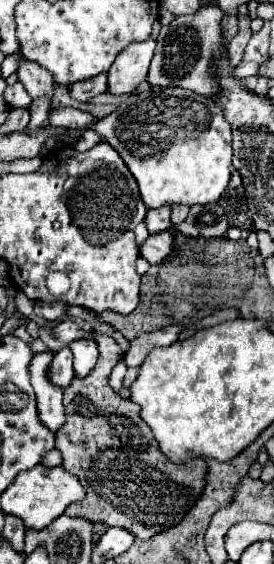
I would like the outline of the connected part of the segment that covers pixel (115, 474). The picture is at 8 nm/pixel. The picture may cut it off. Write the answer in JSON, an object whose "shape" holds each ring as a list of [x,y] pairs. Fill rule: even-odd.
{"shape":[[[97,334],[97,346],[99,346],[99,360],[93,372],[79,380],[75,378],[69,388],[63,390],[63,406],[67,422],[61,430],[57,430],[57,450],[63,454],[63,468],[71,474],[75,474],[85,488],[85,498],[81,502],[71,504],[65,514],[71,518],[85,518],[89,522],[101,522],[105,526],[117,526],[123,530],[129,530],[137,538],[151,538],[175,524],[179,524],[185,516],[185,512],[195,504],[199,498],[203,486],[205,486],[205,460],[195,458],[191,464],[171,464],[157,448],[155,438],[149,430],[149,426],[139,418],[139,406],[131,400],[123,400],[119,394],[115,394],[107,382],[113,366],[123,358],[121,348],[111,336]]]}

